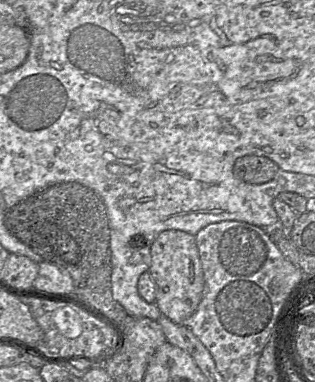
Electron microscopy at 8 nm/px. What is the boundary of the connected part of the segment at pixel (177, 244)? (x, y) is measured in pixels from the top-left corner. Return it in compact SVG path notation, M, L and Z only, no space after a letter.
M171 229L171 230L162 231L161 233L158 234L156 239L151 244L150 254L151 254L151 262L150 262L148 272L155 284L154 303L156 304L156 306L158 307L158 309L162 315L166 316L168 319L172 320L173 322L175 322L177 324L184 325L184 321L186 319L188 319L195 312L195 310L202 298L202 293L203 293L203 288L204 288L204 276L203 276L202 266L201 266L201 262L200 262L200 258L199 258L198 248L196 245L195 236L193 236L192 234L189 234L185 231L181 231L181 230Z

